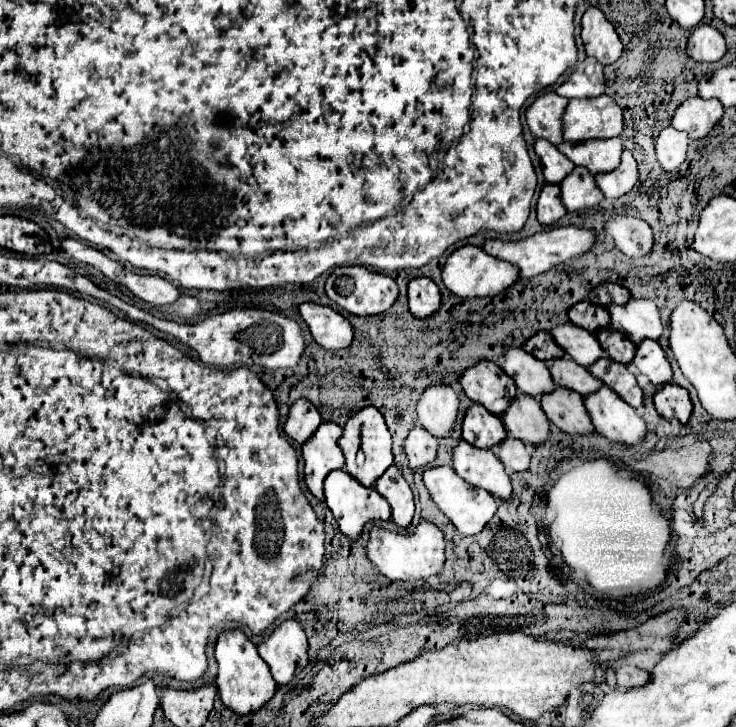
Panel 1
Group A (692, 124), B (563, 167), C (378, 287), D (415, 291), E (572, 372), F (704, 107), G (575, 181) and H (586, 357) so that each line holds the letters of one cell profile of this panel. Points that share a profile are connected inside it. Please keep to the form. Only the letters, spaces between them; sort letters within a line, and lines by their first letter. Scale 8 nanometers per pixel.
A F
B
C
D
E
G
H

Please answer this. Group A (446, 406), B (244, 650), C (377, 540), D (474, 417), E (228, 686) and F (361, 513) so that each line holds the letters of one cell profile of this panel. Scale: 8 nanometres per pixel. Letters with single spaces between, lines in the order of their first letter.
A
B E
C
D
F

